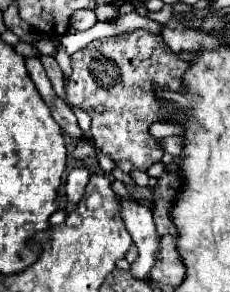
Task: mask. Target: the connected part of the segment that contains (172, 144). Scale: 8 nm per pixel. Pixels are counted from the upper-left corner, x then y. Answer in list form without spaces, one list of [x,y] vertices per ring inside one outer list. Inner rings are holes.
[[[173,135],[173,137],[165,137],[165,139],[159,139],[159,145],[165,153],[177,157],[181,153],[181,147],[183,147],[183,141],[179,135]]]

